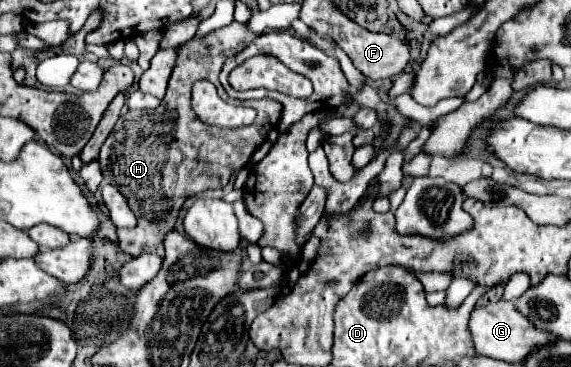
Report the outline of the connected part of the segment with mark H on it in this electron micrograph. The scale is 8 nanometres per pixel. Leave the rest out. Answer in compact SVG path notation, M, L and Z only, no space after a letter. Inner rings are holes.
M233 21L227 27L215 29L205 37L193 37L179 45L177 61L169 77L167 95L161 105L153 111L127 111L115 123L111 135L101 147L99 165L105 183L113 183L127 199L131 211L137 215L137 225L133 229L117 229L117 239L121 251L131 257L141 251L153 251L163 257L163 239L175 227L175 219L185 201L207 189L223 189L229 183L233 171L239 171L249 161L249 155L261 141L265 141L267 131L273 129L281 117L281 105L277 101L243 101L237 105L249 105L257 111L253 125L245 129L221 129L209 127L197 121L197 115L189 109L191 85L195 79L211 81L221 97L227 97L217 75L227 55L233 57L249 41L257 37L249 33L245 25ZM163 163L165 163L165 191L163 191Z

